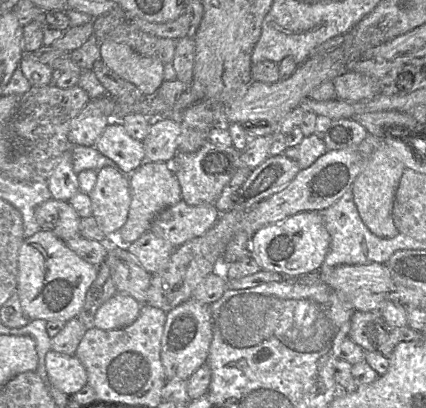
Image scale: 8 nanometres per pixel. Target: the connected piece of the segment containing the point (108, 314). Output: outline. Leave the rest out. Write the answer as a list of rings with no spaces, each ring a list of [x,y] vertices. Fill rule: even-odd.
[[[117,292],[98,308],[93,326],[102,330],[124,328],[138,318],[141,306],[132,296]]]

